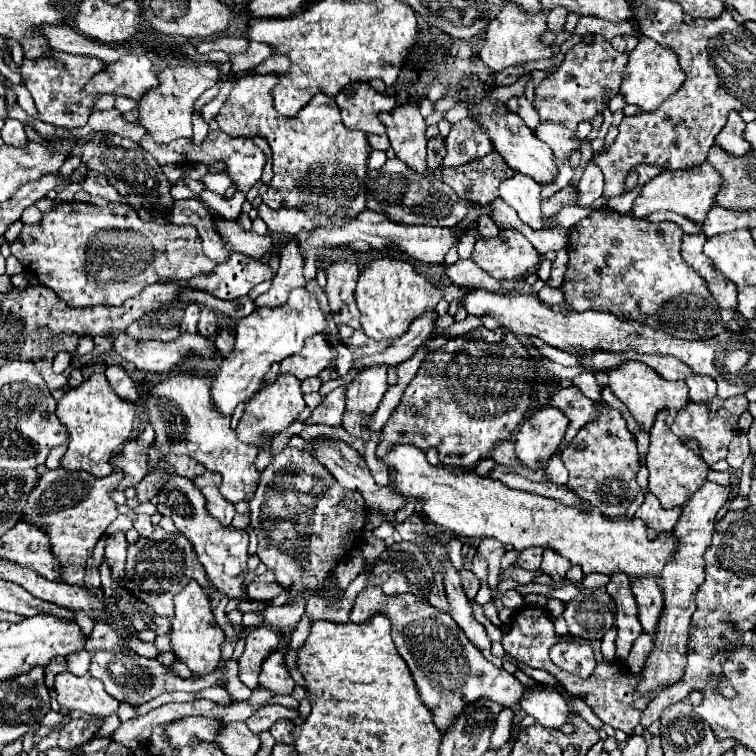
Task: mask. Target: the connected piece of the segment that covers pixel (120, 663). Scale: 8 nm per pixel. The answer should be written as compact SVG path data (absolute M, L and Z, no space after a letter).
M117 646L111 650L93 650L91 652L91 668L89 668L89 672L95 678L103 680L109 696L113 696L119 702L127 702L131 706L141 706L163 692L199 692L203 688L217 686L221 676L227 676L227 678L237 676L237 670L239 670L237 662L229 660L225 672L215 670L211 674L195 674L191 678L181 678L181 676L175 676L175 672L171 668L163 666L159 660L143 658L143 656L135 654L133 650L129 650L127 646Z

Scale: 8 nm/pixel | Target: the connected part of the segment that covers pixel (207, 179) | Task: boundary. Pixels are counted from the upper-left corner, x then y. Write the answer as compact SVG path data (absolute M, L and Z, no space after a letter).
M207 172L201 179L201 182L205 184L206 190L215 191L221 195L224 195L230 187L230 181L230 178L226 174L213 174L210 172Z

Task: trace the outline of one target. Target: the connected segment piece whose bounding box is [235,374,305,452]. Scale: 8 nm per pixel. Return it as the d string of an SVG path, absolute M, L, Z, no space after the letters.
M279 374L271 386L263 386L247 402L245 414L239 420L239 426L235 430L237 438L245 444L257 446L261 452L271 452L271 440L263 440L261 436L275 436L279 432L283 432L287 426L291 426L299 418L303 408L305 408L305 400L303 400L303 392L301 392L301 382L291 374L287 374L287 376Z

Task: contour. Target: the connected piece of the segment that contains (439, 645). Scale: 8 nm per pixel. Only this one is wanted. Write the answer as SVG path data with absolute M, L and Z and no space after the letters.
M367 586L359 592L351 610L351 622L367 624L375 614L383 614L391 620L393 642L401 658L407 662L415 680L419 700L431 710L433 722L441 734L453 724L461 710L481 698L495 700L501 706L513 706L523 692L523 684L509 672L499 670L467 640L463 630L451 620L449 614L439 612L429 602L421 602L413 594L385 596L381 588Z

